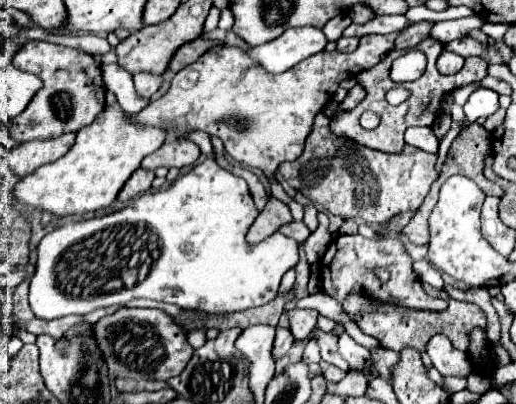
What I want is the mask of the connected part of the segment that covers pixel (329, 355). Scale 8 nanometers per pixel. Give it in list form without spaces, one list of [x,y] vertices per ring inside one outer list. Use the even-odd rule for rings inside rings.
[[[315,328],[313,334],[311,334],[311,338],[315,338],[315,342],[319,344],[319,348],[321,348],[321,358],[323,358],[325,362],[331,362],[331,364],[339,366],[339,368],[345,370],[345,372],[349,370],[347,362],[337,354],[337,332],[323,332],[323,330]]]

